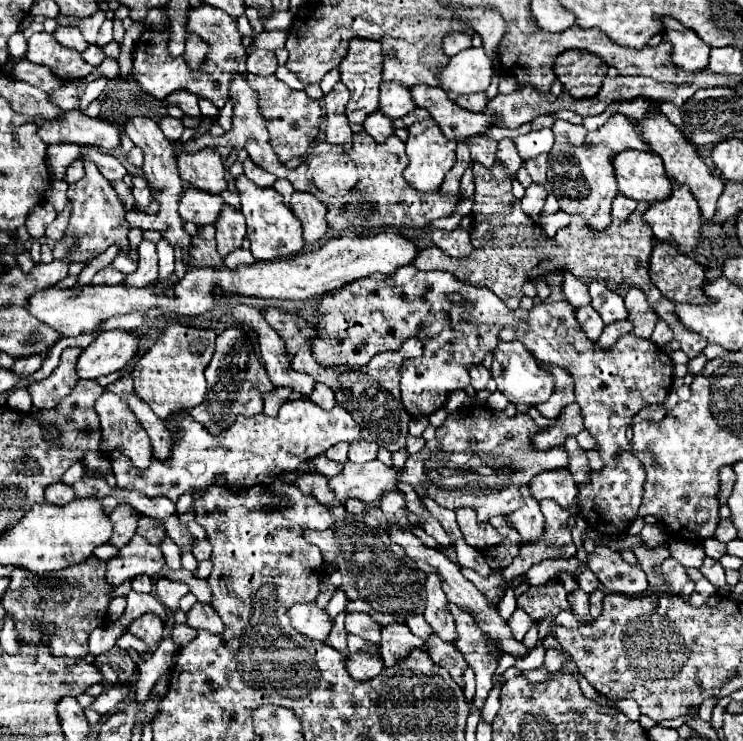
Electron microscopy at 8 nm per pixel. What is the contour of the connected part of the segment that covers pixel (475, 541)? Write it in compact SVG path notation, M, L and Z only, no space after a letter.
M459 508L455 510L455 514L457 514L457 524L461 528L461 534L469 546L477 550L485 550L485 548L499 546L503 542L503 536L491 524L477 520L475 510Z

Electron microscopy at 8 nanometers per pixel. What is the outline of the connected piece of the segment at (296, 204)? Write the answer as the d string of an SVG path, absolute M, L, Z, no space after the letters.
M295 192L289 206L291 206L293 214L297 216L297 220L303 224L303 238L307 244L313 244L325 236L325 232L327 232L325 204L321 204L313 194Z

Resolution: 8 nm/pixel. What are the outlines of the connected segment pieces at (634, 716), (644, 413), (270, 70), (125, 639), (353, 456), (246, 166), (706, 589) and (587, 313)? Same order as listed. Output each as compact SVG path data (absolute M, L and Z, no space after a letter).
M601 696L601 698L603 698L603 702L613 702L615 708L621 710L621 712L625 712L631 720L639 720L641 718L641 710L639 710L639 706L637 706L635 700L609 700L605 696Z
M651 405L643 408L637 415L632 418L631 426L640 421L655 421L662 420L668 411L662 405Z
M255 48L255 52L249 54L247 58L247 72L255 76L269 76L275 74L277 70L277 58L271 50L261 50Z
M128 632L117 639L116 645L122 649L134 649L139 654L144 654L149 650L147 645L141 639Z
M355 440L349 444L349 460L355 464L365 464L377 458L377 450L379 446L375 446L375 442L367 442L367 440Z
M247 158L247 160L243 162L243 174L245 174L249 180L253 180L257 186L261 186L261 188L269 188L269 186L273 186L273 182L277 180L273 174L265 172L263 168L257 168L251 158Z
M687 568L687 574L689 574L689 578L695 582L695 590L693 590L693 594L689 596L691 606L701 606L709 596L715 596L715 594L717 594L717 588L711 586L711 582L709 582L697 568Z
M593 306L579 308L575 314L577 314L577 320L579 320L583 332L587 334L587 338L595 342L595 340L601 336L603 328L605 328L605 324L603 324L603 320L599 318L599 314L593 310Z

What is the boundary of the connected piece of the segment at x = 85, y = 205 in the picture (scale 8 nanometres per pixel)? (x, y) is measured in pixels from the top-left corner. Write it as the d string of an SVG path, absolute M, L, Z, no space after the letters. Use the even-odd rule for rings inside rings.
M83 158L83 164L87 172L85 178L75 184L69 184L69 190L67 190L67 198L71 202L71 220L69 220L65 240L57 242L53 250L53 256L57 260L63 260L65 256L69 256L69 262L89 262L89 258L95 258L99 252L105 252L105 248L109 248L111 244L119 244L123 254L129 252L127 248L129 228L125 226L125 208L121 200L117 198L109 180L103 178L103 174L97 170L97 166L91 160ZM73 242L77 242L77 246L69 250Z

